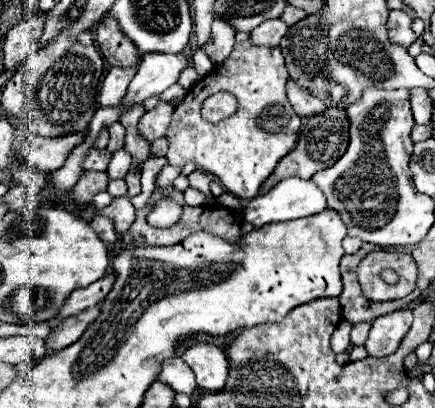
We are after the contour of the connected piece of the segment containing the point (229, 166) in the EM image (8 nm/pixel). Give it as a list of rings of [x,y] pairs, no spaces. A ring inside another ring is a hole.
[[[236,42],[230,56],[218,68],[214,68],[210,72],[210,76],[204,76],[198,84],[194,84],[188,90],[184,102],[176,106],[172,122],[166,130],[168,162],[174,166],[184,166],[186,162],[196,162],[198,170],[214,174],[222,182],[222,186],[228,192],[232,192],[234,196],[238,196],[242,200],[256,198],[262,182],[272,174],[276,164],[294,148],[300,126],[302,126],[302,118],[288,104],[286,82],[288,82],[288,72],[286,72],[284,56],[278,46],[256,46],[250,42]],[[216,92],[234,94],[238,100],[238,110],[232,116],[224,118],[222,122],[210,124],[210,122],[204,122],[204,118],[200,116],[200,108],[202,108],[202,102]]]

